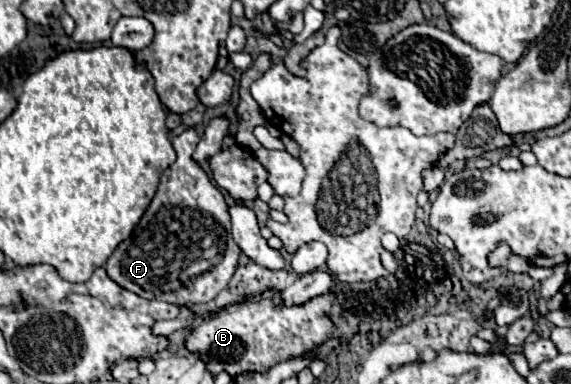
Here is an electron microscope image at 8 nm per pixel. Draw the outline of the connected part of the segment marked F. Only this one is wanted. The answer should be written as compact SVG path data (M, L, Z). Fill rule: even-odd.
M188 128L180 136L172 138L176 150L176 162L170 164L160 176L160 186L156 190L156 196L152 198L150 206L142 214L132 236L118 244L118 248L114 250L114 254L108 258L104 266L108 276L122 288L148 300L162 300L188 308L192 308L194 304L206 304L214 300L218 292L228 286L240 256L240 248L236 246L230 234L230 214L226 200L222 192L212 184L210 176L202 170L202 166L192 160L192 152L196 150L198 142L200 142L200 134L196 128Z

